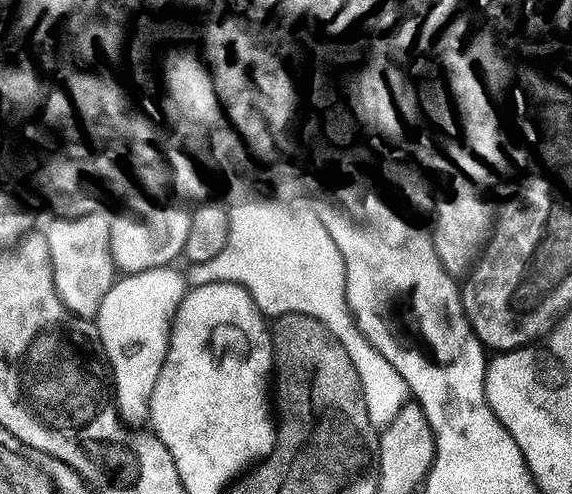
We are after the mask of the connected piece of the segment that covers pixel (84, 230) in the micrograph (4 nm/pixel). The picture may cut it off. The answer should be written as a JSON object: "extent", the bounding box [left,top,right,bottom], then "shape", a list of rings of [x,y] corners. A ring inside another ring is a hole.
{"extent":[46,208,114,319],"shape":[[[97,208],[81,218],[53,217],[52,223],[46,226],[50,260],[53,262],[54,288],[63,303],[63,309],[77,319],[95,319],[106,292],[110,292],[112,287],[114,265],[111,252],[108,251],[112,217],[104,208]]]}

